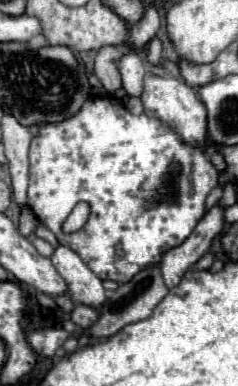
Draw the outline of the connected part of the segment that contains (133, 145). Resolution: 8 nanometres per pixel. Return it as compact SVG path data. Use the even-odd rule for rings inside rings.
M94 96L94 98L88 98L84 108L72 118L72 120L64 120L64 124L50 124L50 126L42 126L38 136L32 140L32 146L30 146L30 188L28 188L28 206L32 208L32 212L36 214L36 218L40 222L44 222L46 228L50 228L58 242L72 248L74 252L80 254L80 258L88 264L88 268L100 278L100 280L114 280L114 282L128 282L132 280L138 272L142 272L144 268L148 266L156 266L162 262L162 256L166 250L174 248L174 246L180 246L190 234L192 230L196 228L196 224L202 220L202 216L206 214L206 196L212 192L212 188L218 184L218 172L216 168L212 168L212 162L206 158L204 150L200 146L192 146L192 144L186 144L168 124L164 124L162 120L158 118L150 118L146 114L142 116L134 116L126 110L126 106L116 100L114 96ZM80 200L86 200L90 204L90 218L88 222L78 230L78 232L72 232L72 234L66 234L62 230L62 224L64 220L68 218L68 214L72 212L72 208L80 202Z

